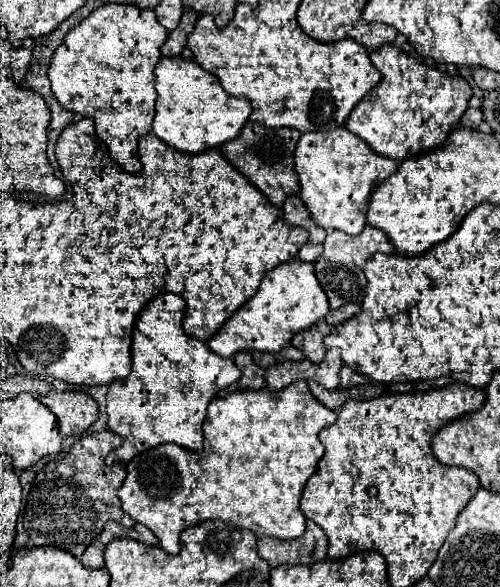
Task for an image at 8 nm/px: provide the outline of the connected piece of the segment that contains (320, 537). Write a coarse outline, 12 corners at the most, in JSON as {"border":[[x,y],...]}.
{"border":[[308,521],[294,541],[260,537],[258,553],[278,565],[324,561],[328,539]]}

